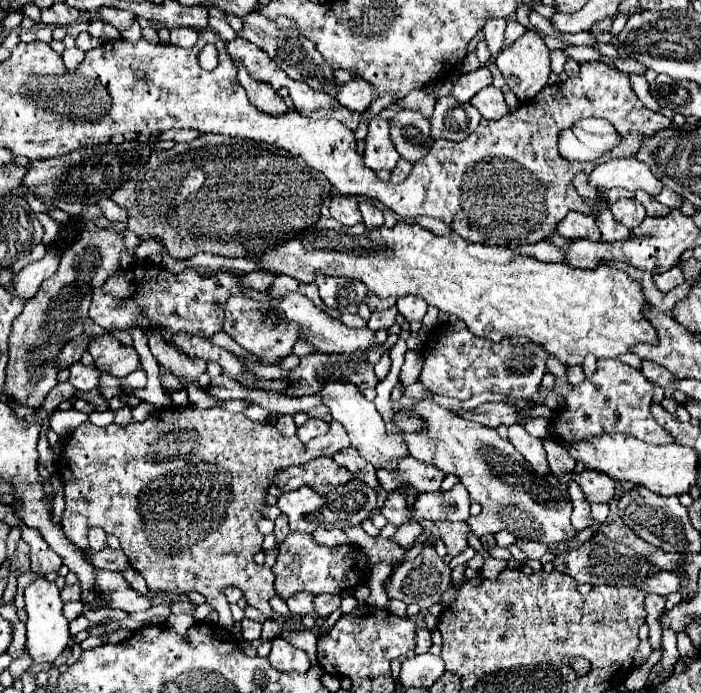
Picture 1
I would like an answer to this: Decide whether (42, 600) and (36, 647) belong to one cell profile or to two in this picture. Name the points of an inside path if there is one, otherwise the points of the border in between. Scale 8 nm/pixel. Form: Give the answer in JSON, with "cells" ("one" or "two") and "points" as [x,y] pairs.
{"cells":"one","points":[[38,624]]}

